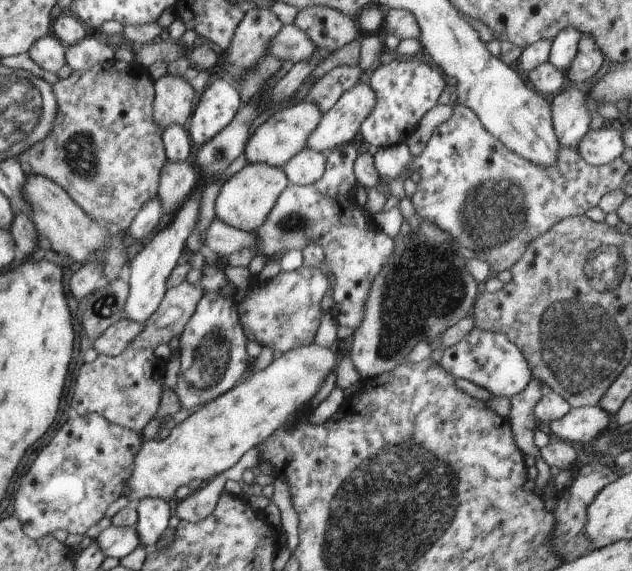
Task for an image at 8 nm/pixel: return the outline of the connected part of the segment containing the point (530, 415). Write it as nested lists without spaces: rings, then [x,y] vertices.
[[[532,377],[523,393],[509,398],[511,413],[507,418],[511,423],[515,443],[525,456],[532,455],[534,458],[540,457],[540,449],[535,446],[533,435],[538,424],[534,411],[535,406],[543,397],[542,385],[541,379]]]

